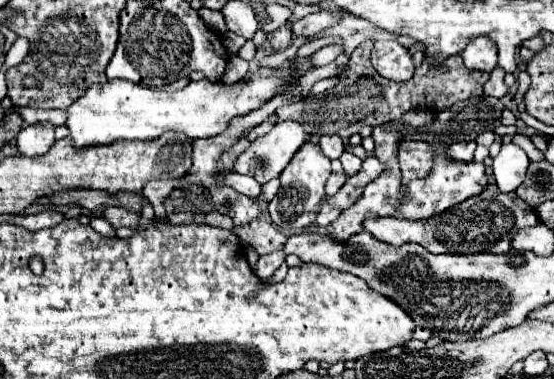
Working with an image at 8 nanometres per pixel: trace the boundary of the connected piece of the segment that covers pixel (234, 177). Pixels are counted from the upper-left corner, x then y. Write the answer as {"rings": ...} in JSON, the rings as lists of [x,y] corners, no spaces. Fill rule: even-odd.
{"rings":[[[236,171],[228,173],[224,177],[224,183],[230,185],[230,187],[234,187],[238,193],[244,193],[244,195],[248,195],[252,199],[260,199],[260,195],[262,195],[262,185],[256,183],[256,179],[248,177],[248,175],[240,175]]]}

